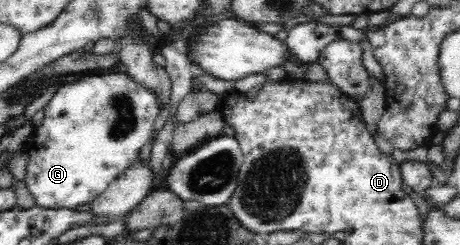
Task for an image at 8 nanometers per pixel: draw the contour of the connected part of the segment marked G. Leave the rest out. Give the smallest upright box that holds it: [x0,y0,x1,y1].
[24,68,162,210]

